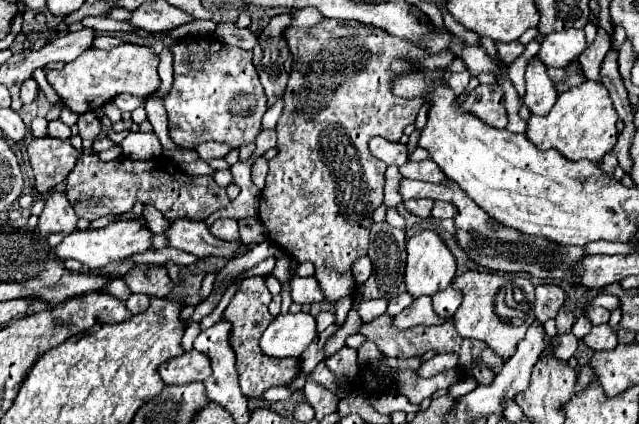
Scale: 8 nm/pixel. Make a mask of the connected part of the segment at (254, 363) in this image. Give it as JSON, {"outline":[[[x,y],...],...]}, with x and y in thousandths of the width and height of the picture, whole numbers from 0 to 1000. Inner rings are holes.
{"outline":[[[385,656],[369,689],[369,717],[357,717],[357,726],[351,731],[351,755],[363,764],[360,778],[360,816],[369,835],[369,873],[372,873],[372,896],[376,896],[376,915],[382,925],[382,934],[388,939],[404,939],[413,920],[426,915],[426,910],[448,910],[460,882],[466,882],[469,858],[466,849],[457,844],[419,844],[410,835],[404,802],[407,788],[419,774],[419,764],[426,759],[426,741],[419,736],[419,717],[426,708],[426,693],[419,689],[413,656]]]}

